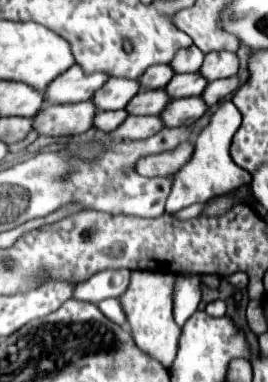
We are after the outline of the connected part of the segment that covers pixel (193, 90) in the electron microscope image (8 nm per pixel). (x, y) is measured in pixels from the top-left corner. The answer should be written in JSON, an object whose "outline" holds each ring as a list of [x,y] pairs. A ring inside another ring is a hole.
{"outline":[[[190,73],[190,75],[176,75],[172,77],[172,85],[168,85],[168,93],[172,97],[194,97],[200,95],[206,89],[208,81],[200,73]]]}

